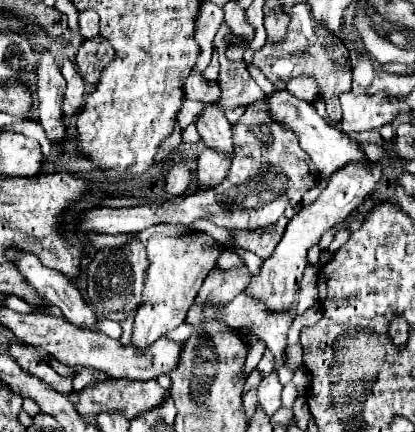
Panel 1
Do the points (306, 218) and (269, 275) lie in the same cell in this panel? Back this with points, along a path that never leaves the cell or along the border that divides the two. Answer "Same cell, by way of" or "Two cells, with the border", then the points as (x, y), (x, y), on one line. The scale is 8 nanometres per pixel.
Same cell, by way of (274, 277)

